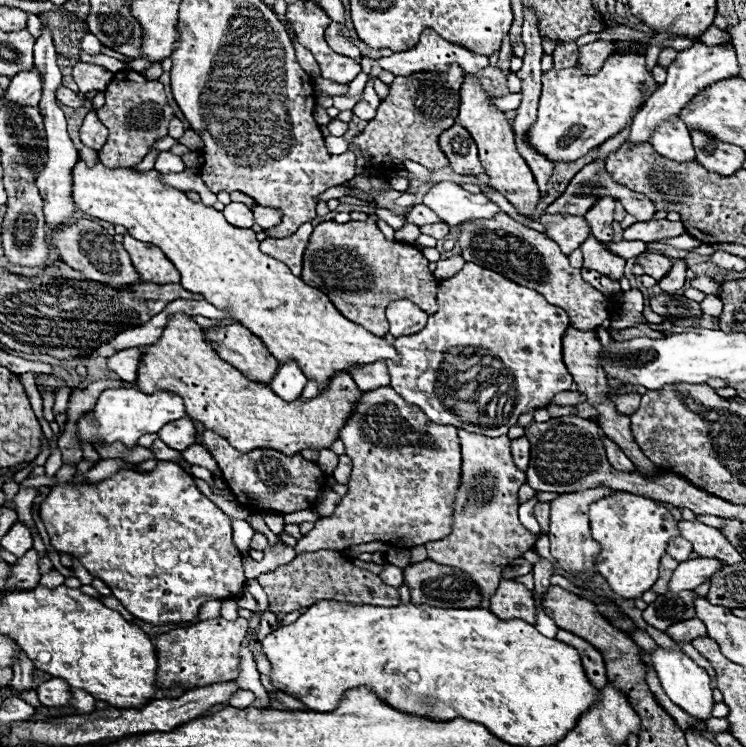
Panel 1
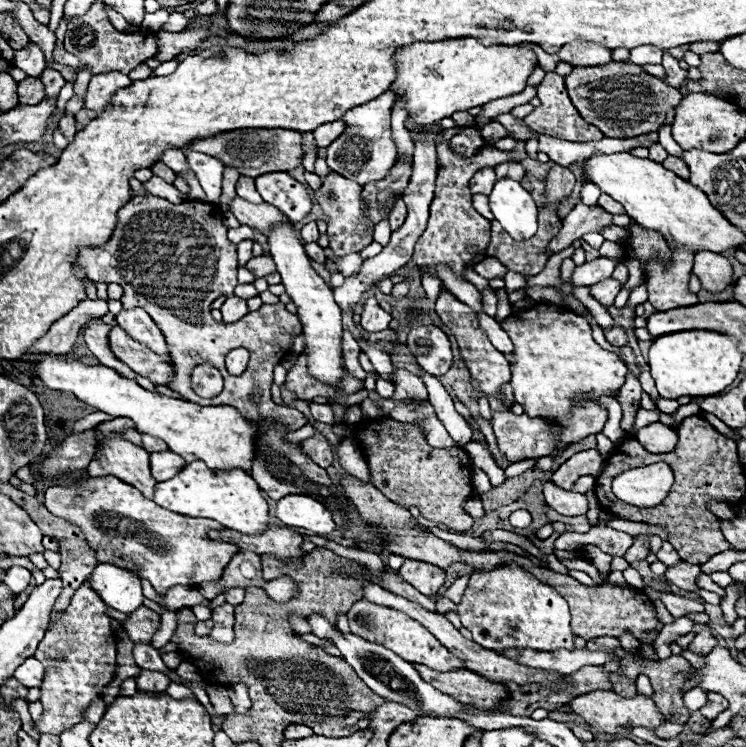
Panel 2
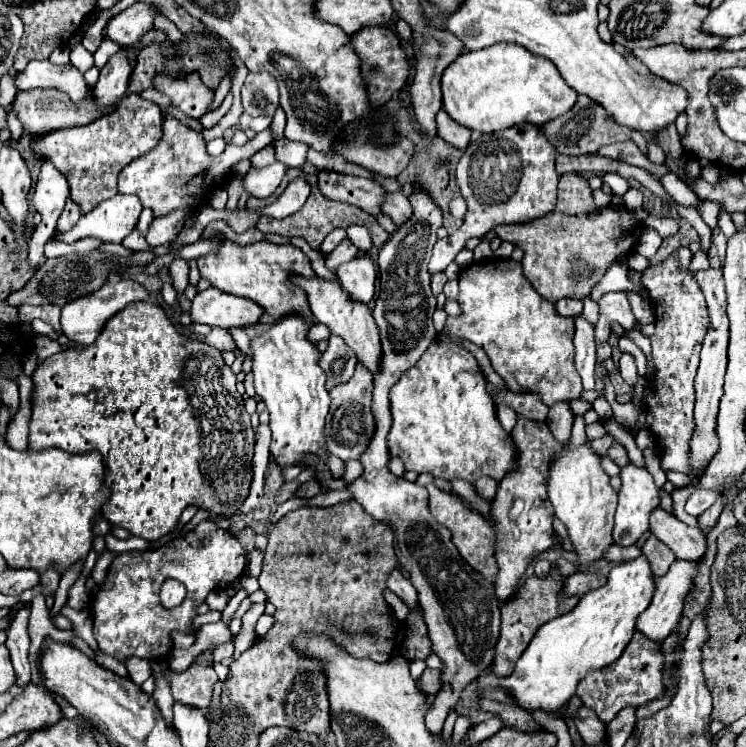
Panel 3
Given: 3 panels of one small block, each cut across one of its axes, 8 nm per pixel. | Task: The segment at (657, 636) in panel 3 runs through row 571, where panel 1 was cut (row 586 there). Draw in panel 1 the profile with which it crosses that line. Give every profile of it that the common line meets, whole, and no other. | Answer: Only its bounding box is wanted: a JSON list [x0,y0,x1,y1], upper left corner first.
[668,558,726,592]

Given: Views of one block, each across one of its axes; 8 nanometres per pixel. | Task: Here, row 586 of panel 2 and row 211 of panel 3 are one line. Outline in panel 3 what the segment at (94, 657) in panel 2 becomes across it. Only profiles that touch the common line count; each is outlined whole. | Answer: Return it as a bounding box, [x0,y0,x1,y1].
[32,96,164,214]

